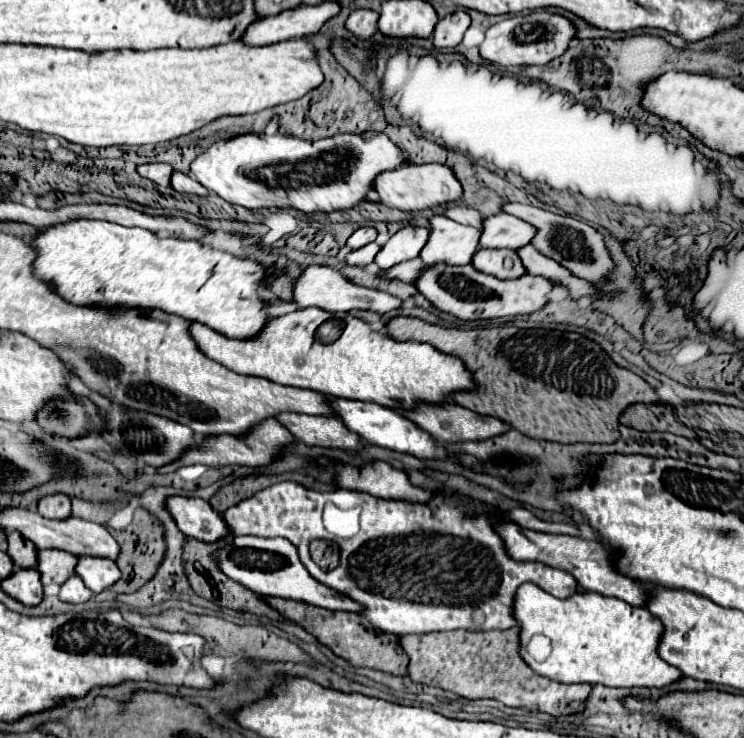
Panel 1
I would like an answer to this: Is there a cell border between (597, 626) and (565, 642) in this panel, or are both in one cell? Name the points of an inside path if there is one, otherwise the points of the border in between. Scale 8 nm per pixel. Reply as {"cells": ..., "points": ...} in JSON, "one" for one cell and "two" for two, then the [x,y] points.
{"cells":"one","points":[[573,635]]}

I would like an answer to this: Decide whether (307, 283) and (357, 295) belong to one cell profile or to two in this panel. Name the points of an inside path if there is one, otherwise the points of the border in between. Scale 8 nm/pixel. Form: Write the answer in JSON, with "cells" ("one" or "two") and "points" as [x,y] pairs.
{"cells":"one","points":[[332,292]]}

